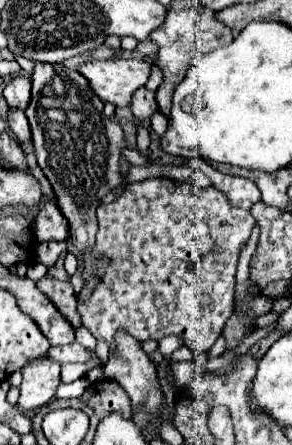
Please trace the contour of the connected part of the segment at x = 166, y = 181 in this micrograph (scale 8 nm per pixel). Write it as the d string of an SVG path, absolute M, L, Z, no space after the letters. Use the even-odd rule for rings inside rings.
M153 178L131 184L125 194L101 208L97 208L99 232L93 250L83 252L85 272L83 278L97 276L97 288L93 296L77 304L83 324L95 338L103 338L113 348L113 334L117 328L125 328L137 340L161 340L168 335L183 338L183 344L195 354L207 352L225 322L231 318L233 294L235 294L235 270L241 246L249 240L255 228L255 218L249 210L231 208L227 198L215 188L197 188L197 194L189 182L177 182L171 178ZM93 258L103 258L101 264L91 268Z

